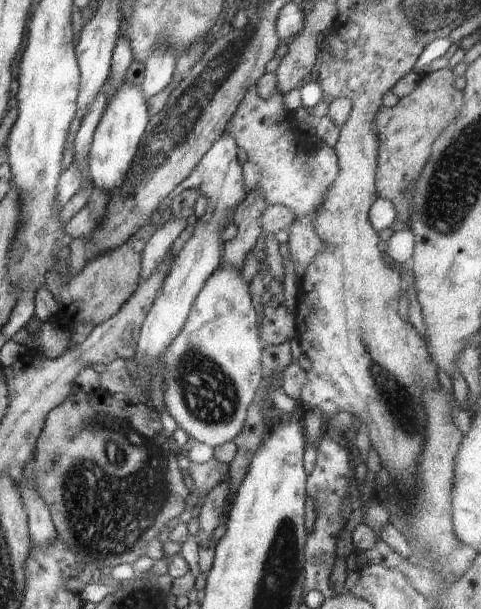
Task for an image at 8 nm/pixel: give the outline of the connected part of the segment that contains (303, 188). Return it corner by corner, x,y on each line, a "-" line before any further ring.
251,87
239,108
229,120
226,129
233,134
233,140
245,150
249,162
259,167
261,178
258,184
265,202
269,205
287,206
295,217
307,216
324,202
331,184
339,174
338,156
327,144
314,143
310,138
299,138
293,134
295,113
287,111
283,93
261,98
255,87

